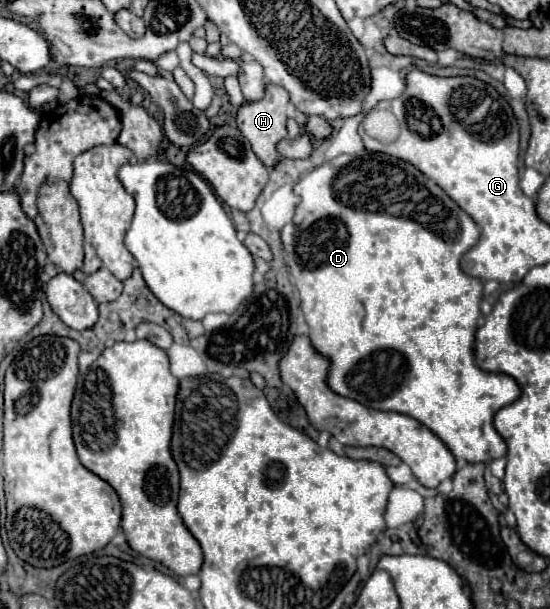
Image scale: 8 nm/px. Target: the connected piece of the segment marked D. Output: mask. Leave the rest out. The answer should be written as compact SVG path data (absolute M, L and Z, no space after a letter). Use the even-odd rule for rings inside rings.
M361 151L355 155L339 155L331 161L325 161L323 165L315 167L311 173L301 177L295 183L293 193L299 197L299 205L295 209L291 225L287 223L283 227L281 239L283 239L285 255L289 259L291 277L295 281L295 287L301 297L301 311L303 311L305 321L309 325L309 339L311 339L315 351L329 359L327 385L337 395L343 395L347 399L355 399L369 409L397 411L397 413L403 413L403 415L417 419L427 429L431 429L449 447L449 451L457 459L465 459L467 463L485 463L491 459L505 457L507 445L493 427L493 415L501 407L513 403L519 397L521 389L517 387L517 381L513 377L507 377L503 373L485 373L479 367L475 367L475 361L473 361L473 343L475 343L477 319L481 315L479 303L483 297L483 281L465 275L459 267L459 259L465 251L469 251L479 241L477 223L435 181L425 177L411 163L389 157L385 153Z

